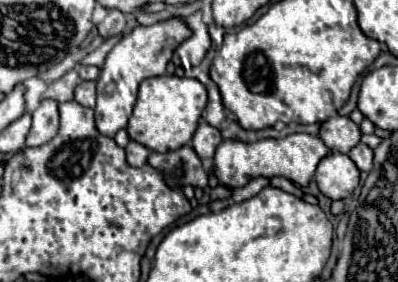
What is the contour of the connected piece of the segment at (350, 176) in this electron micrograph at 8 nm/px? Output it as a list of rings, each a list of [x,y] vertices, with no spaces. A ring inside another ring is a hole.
[[[329,153],[321,159],[315,171],[315,181],[325,197],[347,199],[359,185],[359,169],[347,155]]]

